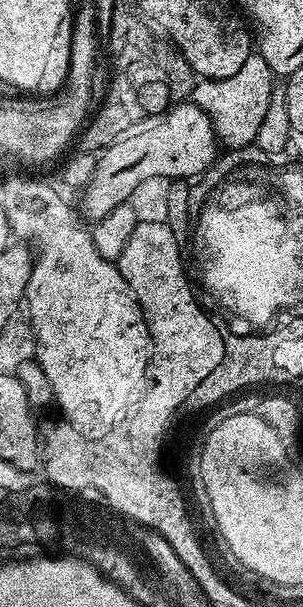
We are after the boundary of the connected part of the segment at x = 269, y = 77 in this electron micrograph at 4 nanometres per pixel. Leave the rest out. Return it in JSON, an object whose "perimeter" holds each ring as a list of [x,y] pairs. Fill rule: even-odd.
{"perimeter":[[[251,53],[248,61],[232,77],[223,79],[199,78],[194,85],[192,102],[204,109],[214,126],[214,133],[218,136],[219,144],[230,147],[246,147],[255,142],[260,132],[261,122],[268,111],[276,86],[276,76],[268,61],[257,53]]]}

